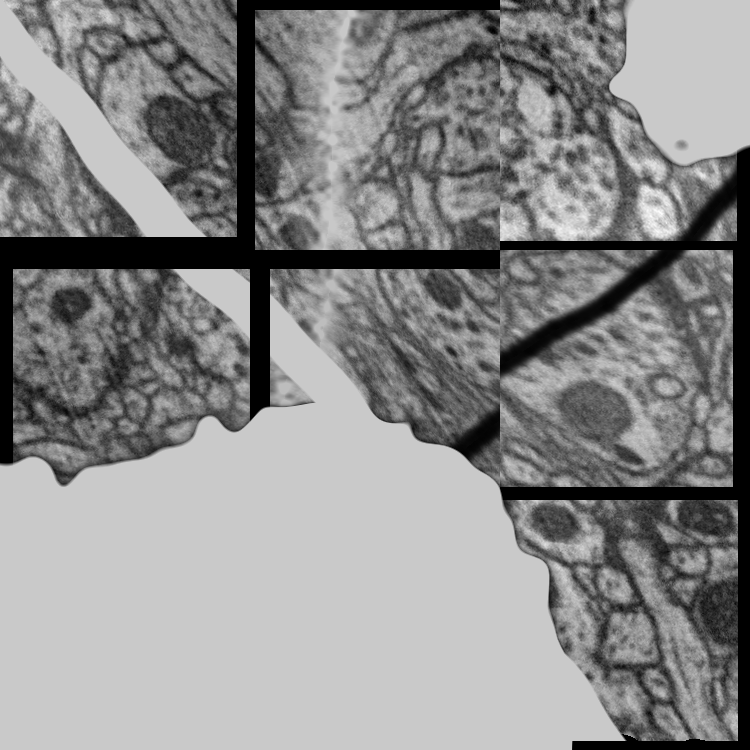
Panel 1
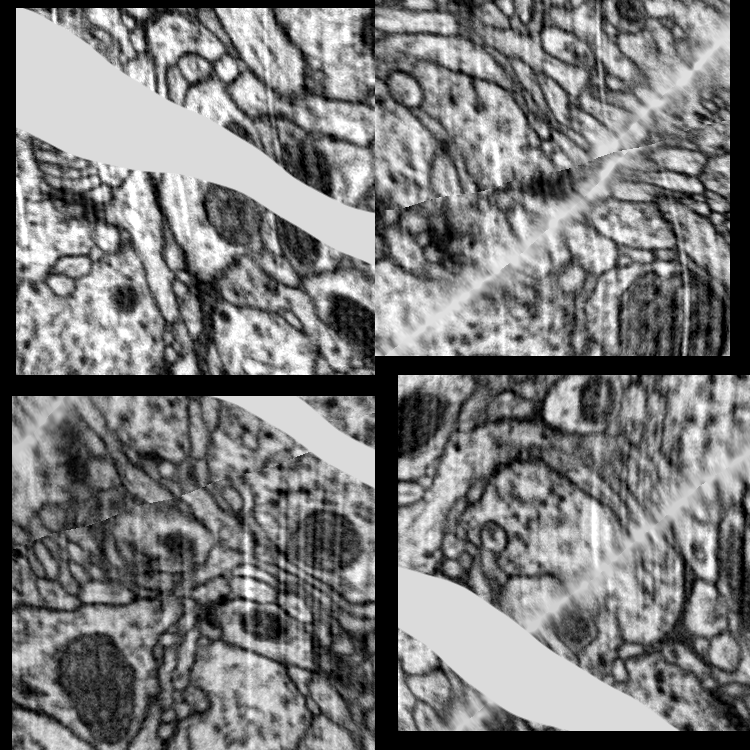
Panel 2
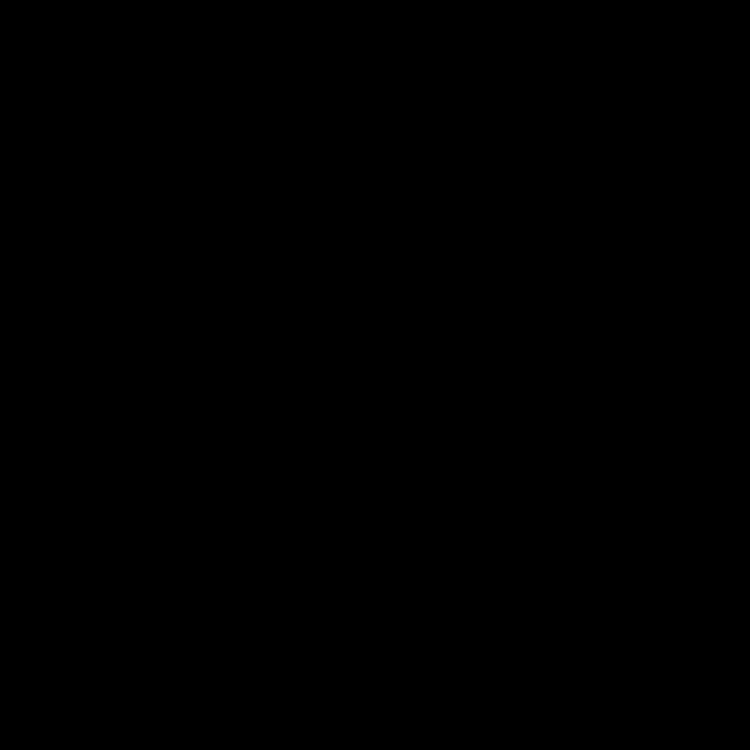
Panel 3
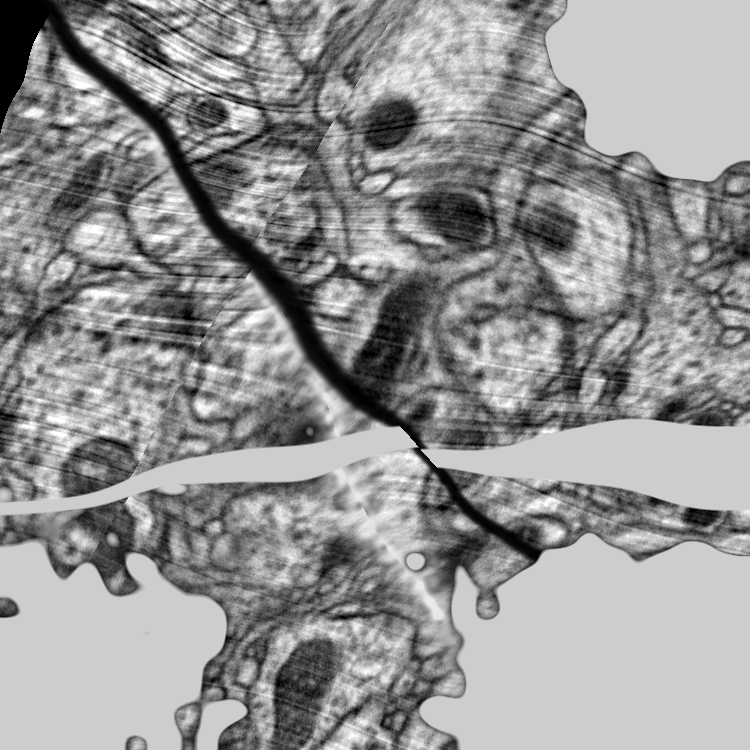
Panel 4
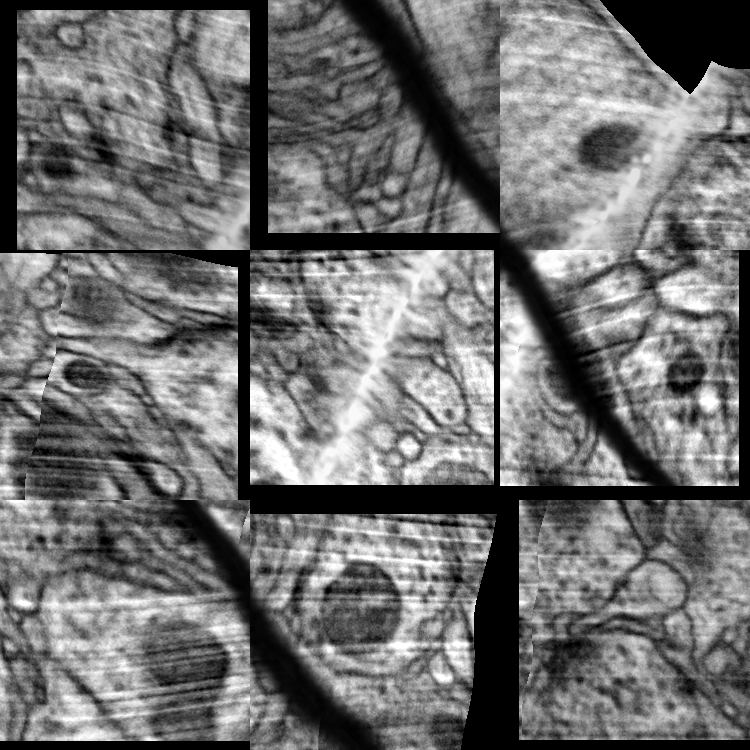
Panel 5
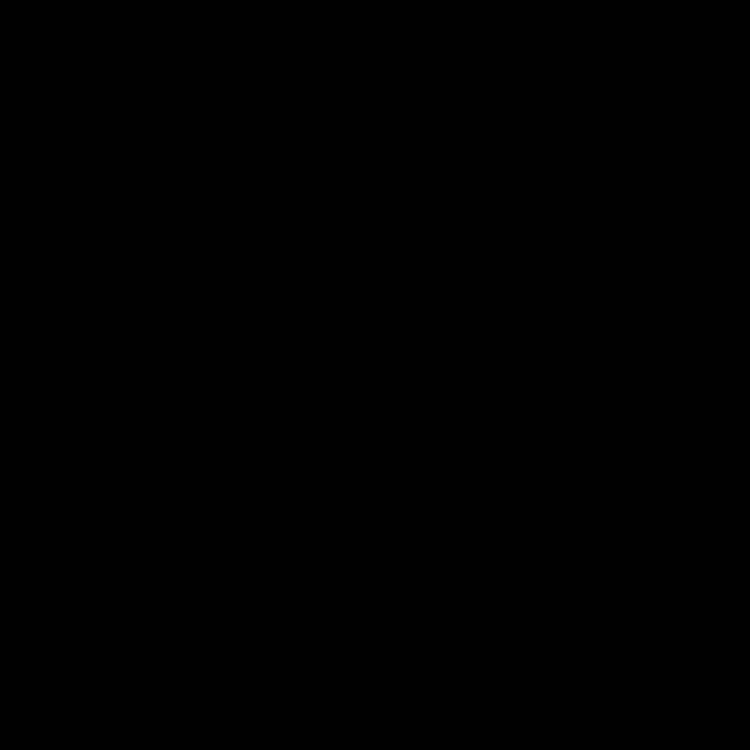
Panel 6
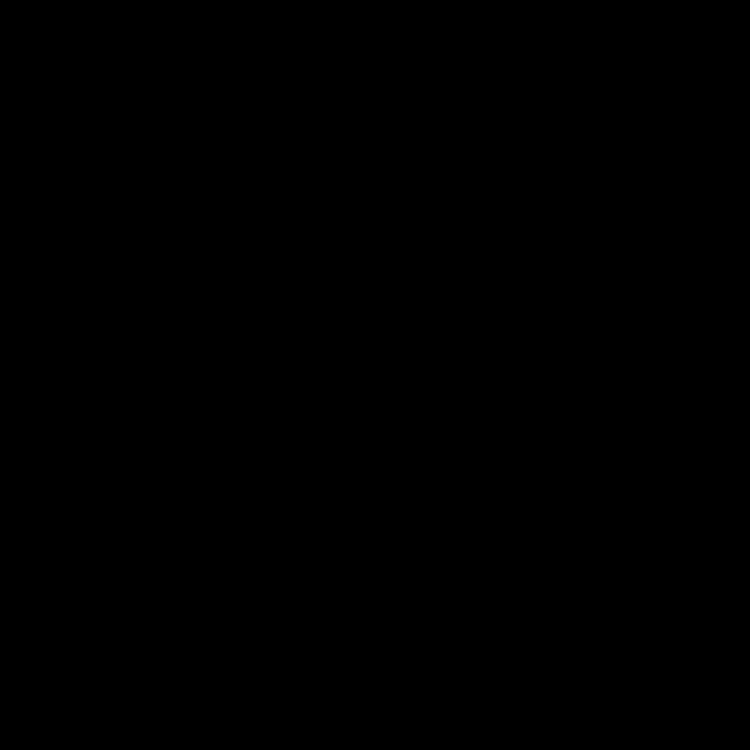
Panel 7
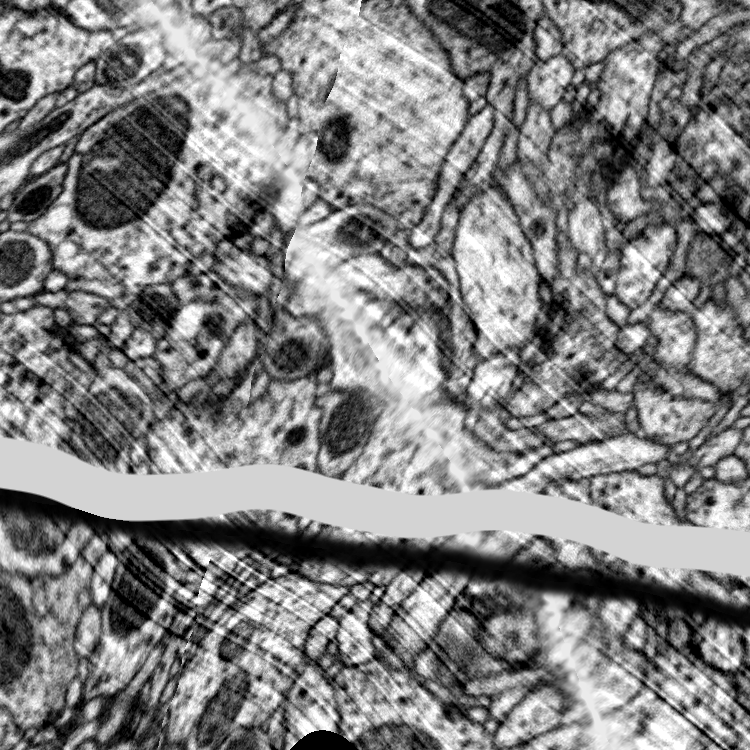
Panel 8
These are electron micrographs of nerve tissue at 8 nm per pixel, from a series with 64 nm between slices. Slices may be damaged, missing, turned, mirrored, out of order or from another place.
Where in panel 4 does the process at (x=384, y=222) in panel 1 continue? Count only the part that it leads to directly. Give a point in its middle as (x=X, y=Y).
(x=335, y=296)

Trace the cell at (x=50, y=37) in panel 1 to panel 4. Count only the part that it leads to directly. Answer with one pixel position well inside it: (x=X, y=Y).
(x=686, y=209)

